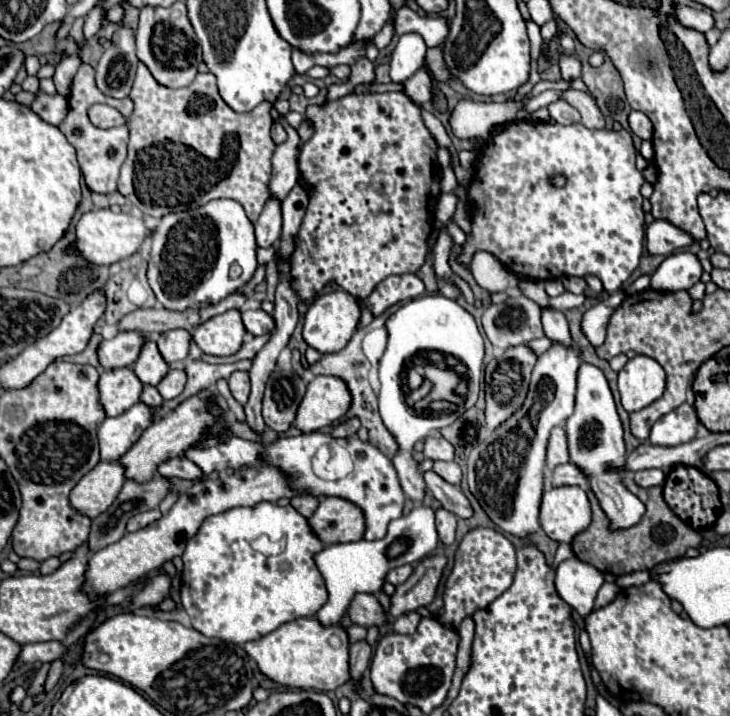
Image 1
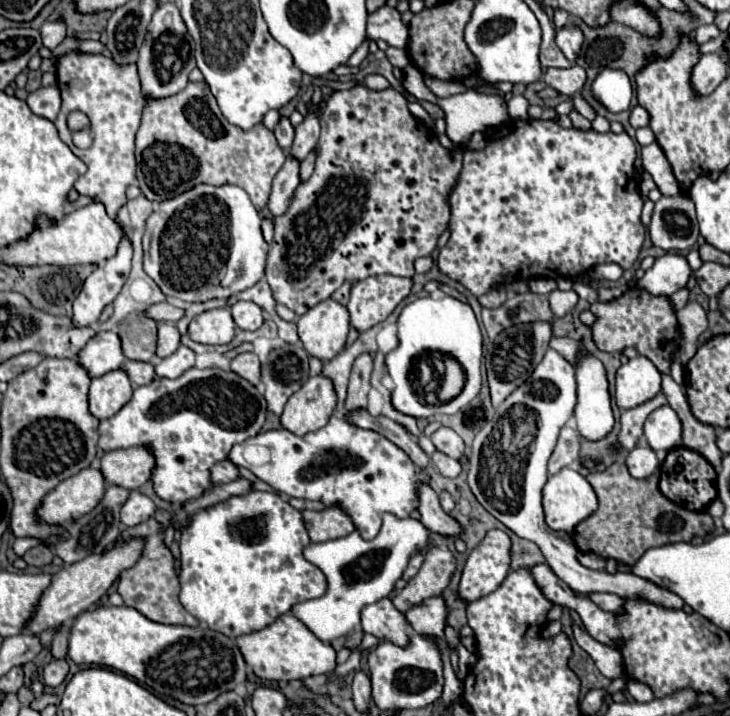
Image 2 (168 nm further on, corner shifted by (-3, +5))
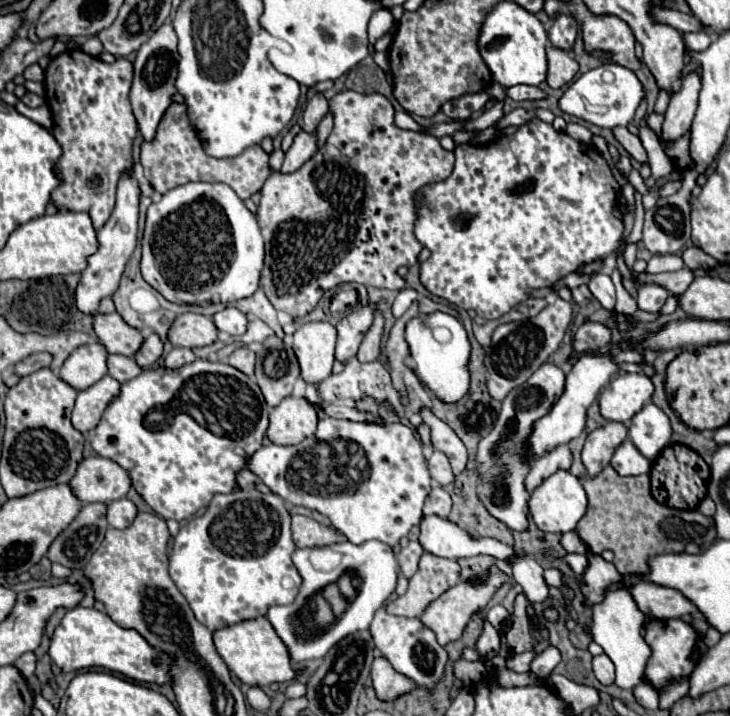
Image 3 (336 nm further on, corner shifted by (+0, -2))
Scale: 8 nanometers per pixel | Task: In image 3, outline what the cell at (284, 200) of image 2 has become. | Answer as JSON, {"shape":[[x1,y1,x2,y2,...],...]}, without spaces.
{"shape":[[300,130,294,136,294,142,292,142,290,150,286,152,286,160,284,160,280,172,294,172,296,168,300,168,300,164,304,164,304,160,310,160,316,150,318,150,316,132]]}

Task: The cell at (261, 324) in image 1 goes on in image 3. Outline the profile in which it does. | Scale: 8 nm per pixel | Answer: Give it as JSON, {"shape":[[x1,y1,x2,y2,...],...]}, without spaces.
{"shape":[[232,306,216,312,216,314,212,316,212,320,214,320,214,324,216,324,216,328,218,328,220,332,226,332,226,334,230,334,230,336,240,336,240,334,244,334,244,332,246,332,246,324,248,324,246,316,244,316,238,308,232,308]]}

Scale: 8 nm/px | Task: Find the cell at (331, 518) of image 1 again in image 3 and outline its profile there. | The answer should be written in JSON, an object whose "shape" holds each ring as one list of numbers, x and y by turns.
{"shape":[[292,516,292,540,296,548,312,548,312,546,330,546,336,542,344,542,346,536,318,524,308,516]]}

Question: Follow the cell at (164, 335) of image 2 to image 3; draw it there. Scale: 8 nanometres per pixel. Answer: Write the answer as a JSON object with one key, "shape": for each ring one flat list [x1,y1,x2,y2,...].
{"shape":[[150,334,148,338,144,338,140,350,134,354,136,364,138,364,140,368,148,368,148,366,152,366,152,364,162,356,162,348,164,348,164,346,162,346,160,338,158,338,156,334]]}

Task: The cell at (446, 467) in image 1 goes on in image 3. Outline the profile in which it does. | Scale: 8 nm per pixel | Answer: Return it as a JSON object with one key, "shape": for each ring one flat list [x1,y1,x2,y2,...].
{"shape":[[438,450,432,452,432,456,428,458,428,470,430,470,432,480,438,482,440,486,446,486,446,484,454,482,454,474,452,474,450,462,448,462,444,452,438,452]]}

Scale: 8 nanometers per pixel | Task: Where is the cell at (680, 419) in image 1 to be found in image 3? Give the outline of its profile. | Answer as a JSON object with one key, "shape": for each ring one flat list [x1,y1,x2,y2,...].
{"shape":[[652,402,640,408,628,426,628,438,632,438,634,446,648,460,656,460,660,450,670,444,670,436,672,428,668,416]]}

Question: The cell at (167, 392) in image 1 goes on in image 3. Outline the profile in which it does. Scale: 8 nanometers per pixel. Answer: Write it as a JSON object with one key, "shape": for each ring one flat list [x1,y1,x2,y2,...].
{"shape":[[172,348,172,350,164,356,164,364,166,364,168,368,180,368,180,366,192,362,192,360,196,360,196,356,194,356,194,352,192,352,190,348]]}

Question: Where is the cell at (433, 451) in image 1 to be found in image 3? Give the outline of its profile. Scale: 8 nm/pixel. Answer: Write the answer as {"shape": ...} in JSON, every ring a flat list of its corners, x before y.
{"shape":[[422,408,420,416,430,426,434,448,440,450,440,452,444,452,448,456,454,474,464,472,466,462,468,462,468,452,466,452,466,446,462,444,462,440,456,436,456,432,446,422,442,422,440,418,436,418,430,408]]}

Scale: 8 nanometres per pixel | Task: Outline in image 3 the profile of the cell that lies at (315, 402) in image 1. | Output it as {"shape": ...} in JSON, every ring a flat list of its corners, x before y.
{"shape":[[288,396,270,410,268,440,278,446,300,444,304,438,316,432,318,414,306,398]]}

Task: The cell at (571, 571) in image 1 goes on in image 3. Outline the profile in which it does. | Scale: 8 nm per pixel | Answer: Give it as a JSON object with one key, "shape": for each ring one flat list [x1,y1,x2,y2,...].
{"shape":[[626,576,624,578,624,586,610,592,604,602,596,604,592,608,592,638,596,644,602,646,604,654,614,662,614,668,616,668,616,684,620,688,626,688,626,690,632,690,636,688,638,684,644,682,644,670,646,670,646,662,652,654,650,646,646,644,644,636,642,636,642,626,644,626,644,614,642,610,638,608,630,588,638,582,644,582,642,578,638,576]]}

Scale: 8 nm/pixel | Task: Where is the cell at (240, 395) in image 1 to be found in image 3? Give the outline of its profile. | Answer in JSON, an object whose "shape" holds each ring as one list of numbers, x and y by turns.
{"shape":[[236,348,230,354,228,364,232,364,238,370,242,370,246,376,254,378,254,360,256,360,256,356,254,356,254,352,250,348]]}

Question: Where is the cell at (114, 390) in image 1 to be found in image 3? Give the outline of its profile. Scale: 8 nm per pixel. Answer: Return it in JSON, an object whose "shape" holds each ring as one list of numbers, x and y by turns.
{"shape":[[104,376,94,386,78,392,76,406,72,412,74,428,82,434,96,428,98,420,104,414,104,408,112,402,112,396,116,396,116,392,120,392,120,384,112,376]]}

